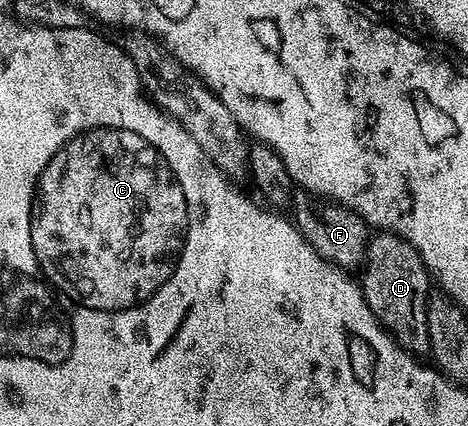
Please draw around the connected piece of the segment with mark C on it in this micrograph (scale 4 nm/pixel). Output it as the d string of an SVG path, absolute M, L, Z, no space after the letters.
M89 123L89 127L73 127L49 151L49 159L37 167L37 175L29 183L29 203L25 203L25 239L29 239L37 279L53 303L65 303L73 311L125 315L125 311L149 307L181 271L189 235L201 223L201 219L193 219L193 211L205 211L205 207L189 203L189 191L181 183L173 159L149 135L141 135L137 127L125 127L125 123Z

